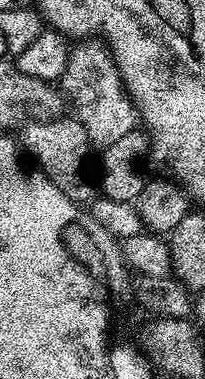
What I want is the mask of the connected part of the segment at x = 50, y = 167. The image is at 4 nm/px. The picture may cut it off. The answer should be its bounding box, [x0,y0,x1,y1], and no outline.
[21,117,96,205]

